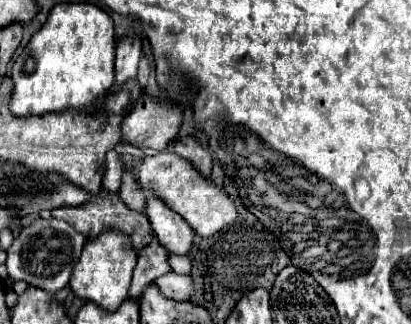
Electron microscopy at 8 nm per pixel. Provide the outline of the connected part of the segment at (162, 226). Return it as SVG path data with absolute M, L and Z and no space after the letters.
M149 199L147 203L147 217L151 221L151 227L159 239L159 243L173 255L187 255L193 247L195 233L187 227L175 211L169 207L163 207L159 199Z

